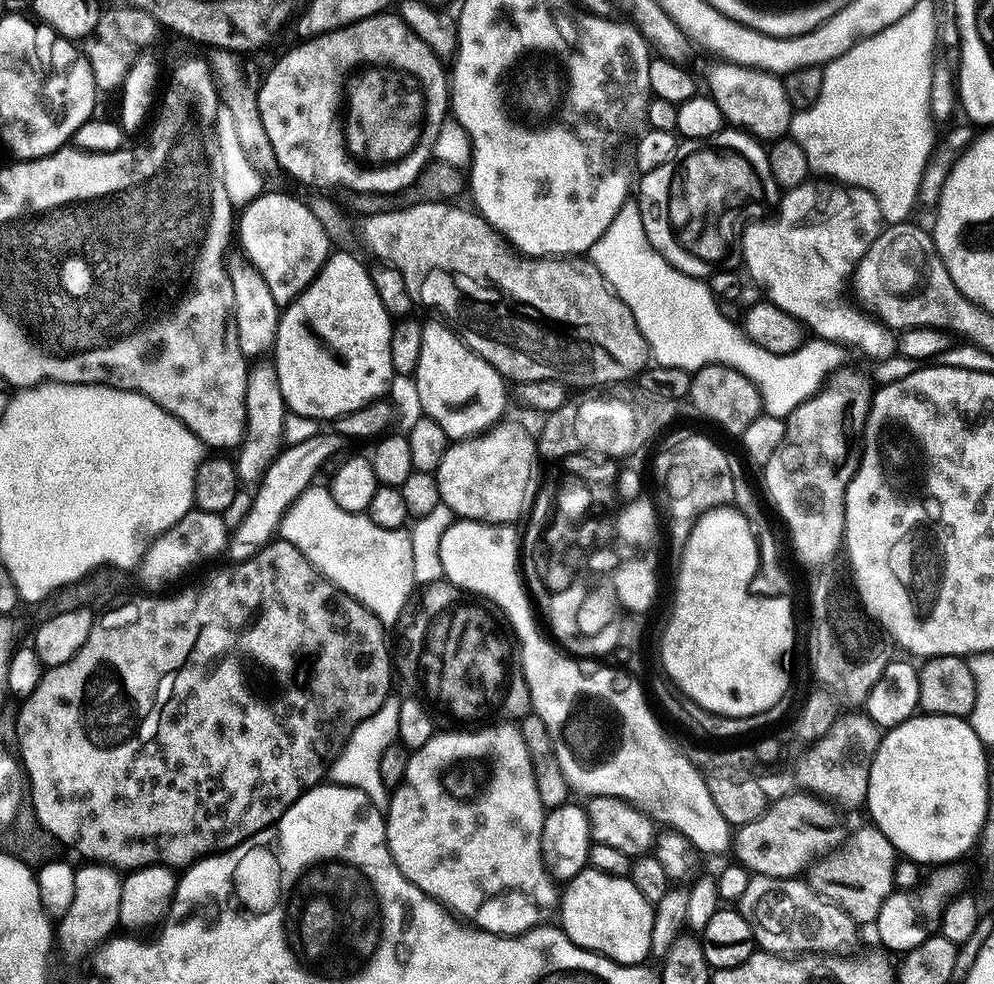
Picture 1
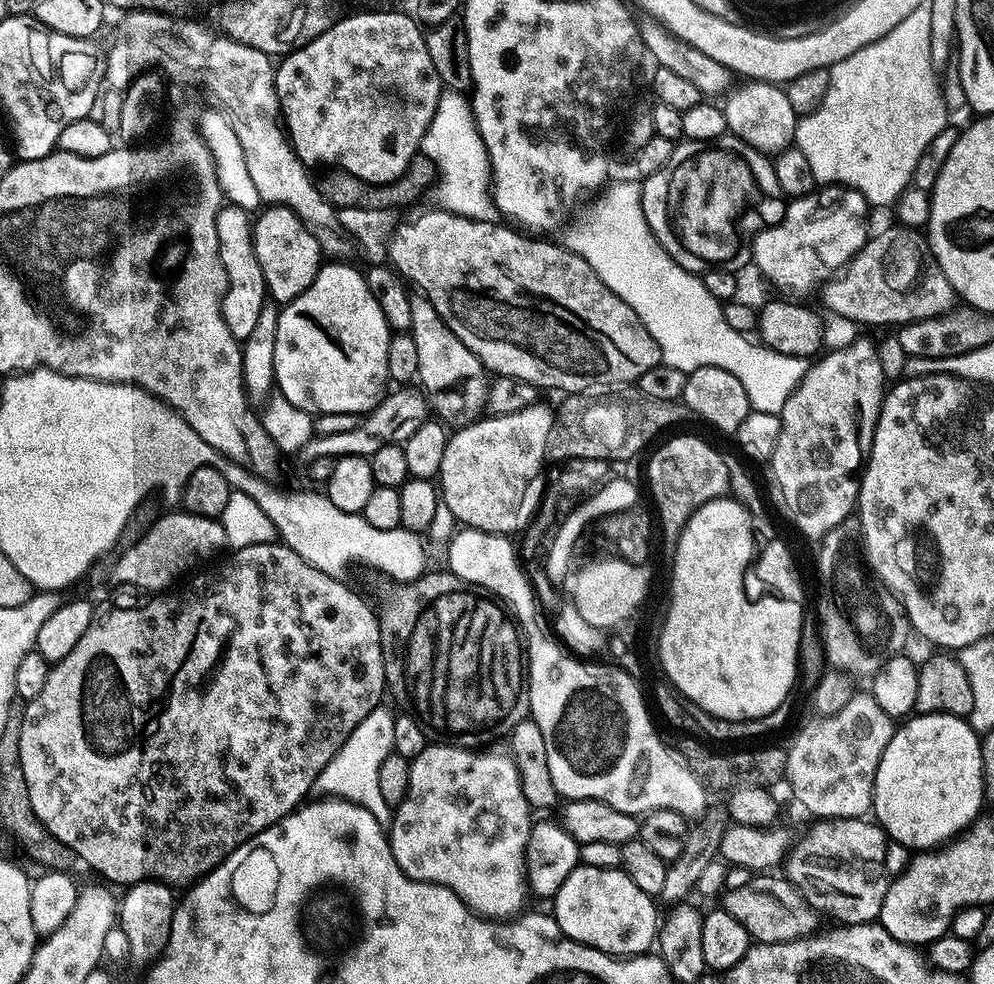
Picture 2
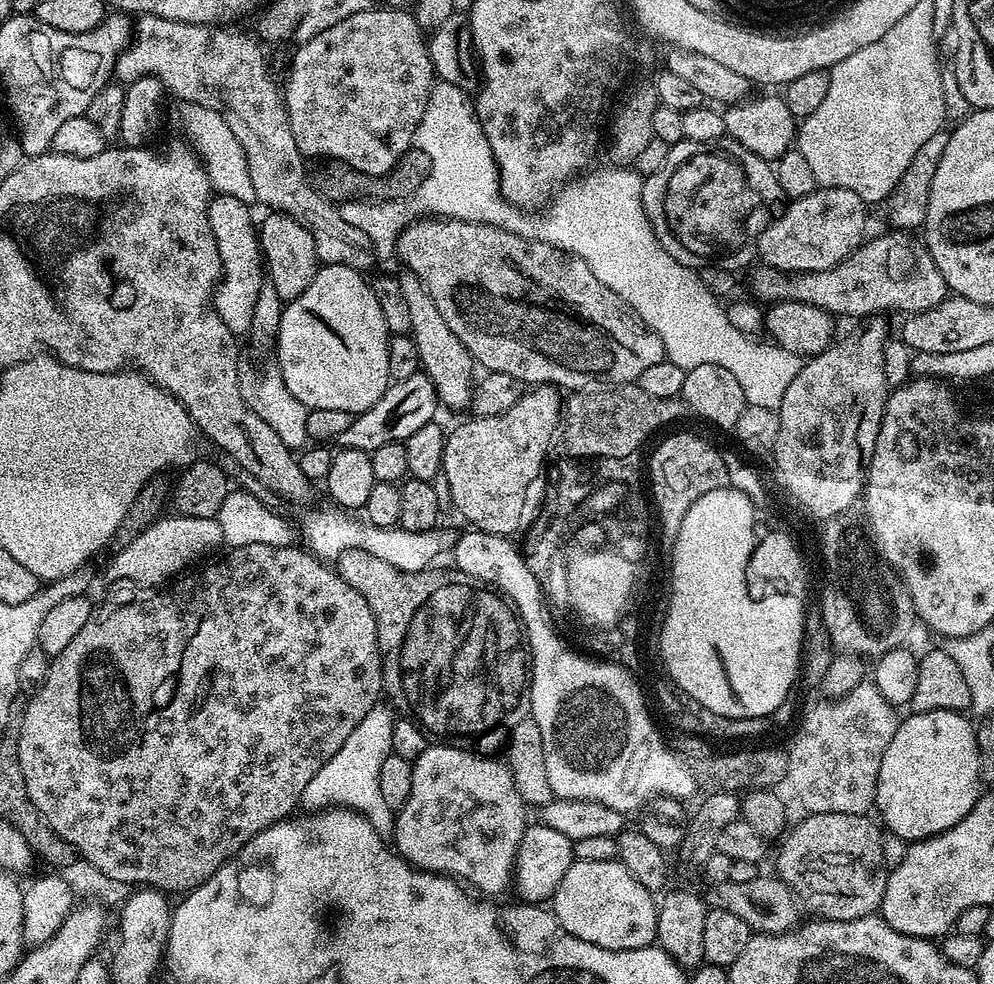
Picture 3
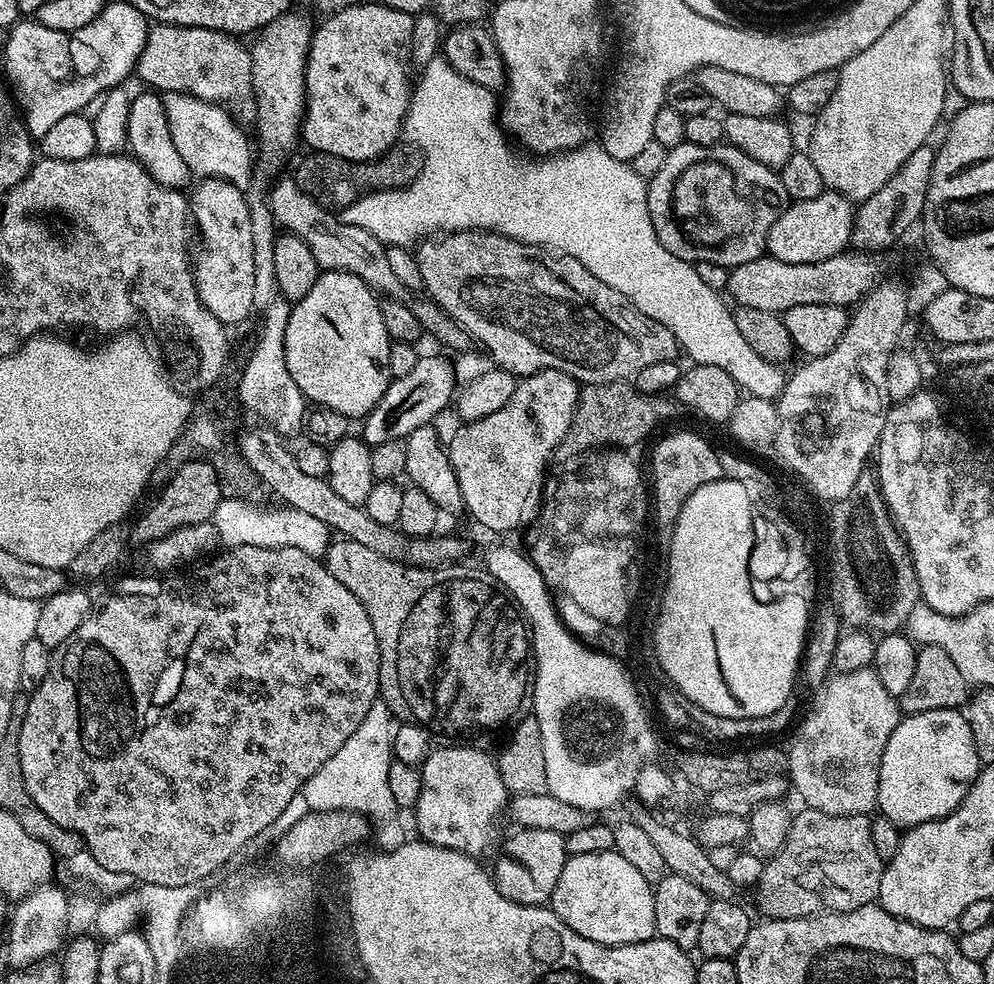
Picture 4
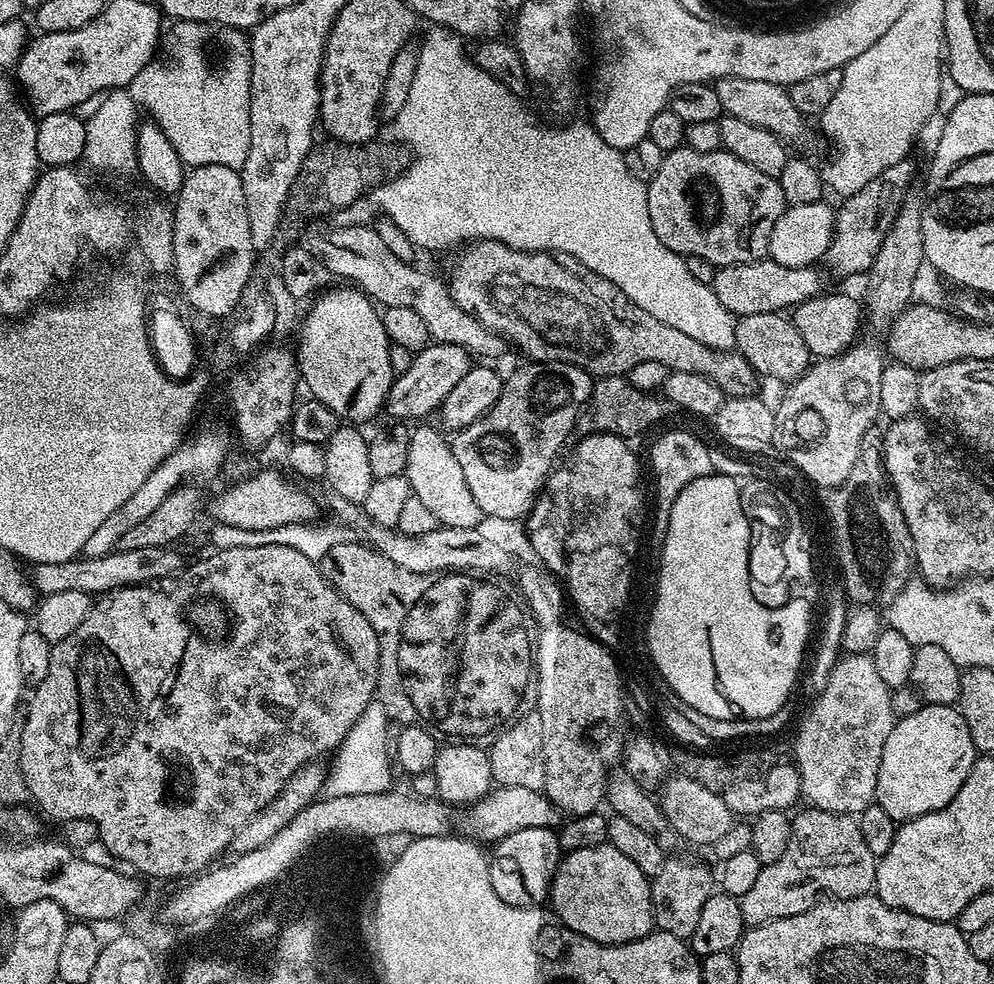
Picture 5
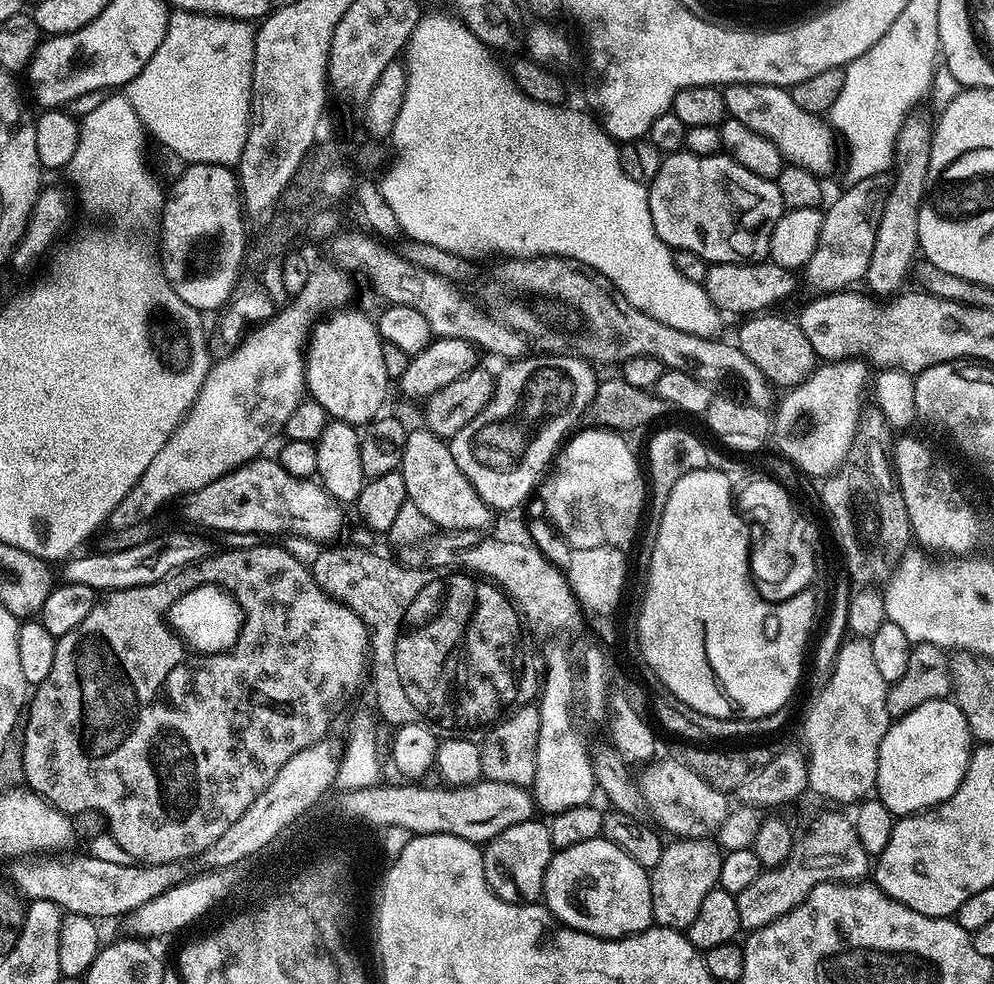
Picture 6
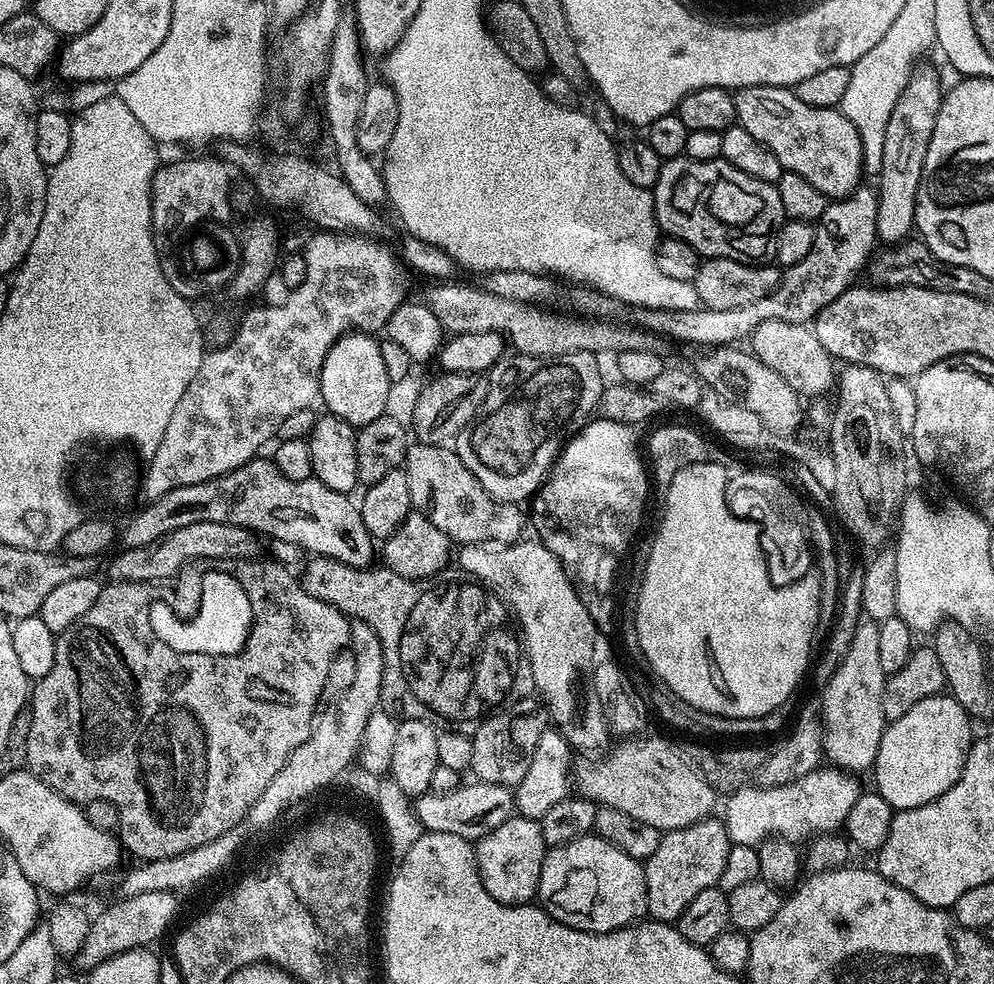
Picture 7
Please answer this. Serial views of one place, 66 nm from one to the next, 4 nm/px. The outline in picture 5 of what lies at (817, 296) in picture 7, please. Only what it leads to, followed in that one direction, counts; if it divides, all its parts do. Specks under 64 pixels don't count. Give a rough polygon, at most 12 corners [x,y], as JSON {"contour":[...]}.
{"contour":[[898,161],[835,209],[826,264],[867,273],[909,195]]}

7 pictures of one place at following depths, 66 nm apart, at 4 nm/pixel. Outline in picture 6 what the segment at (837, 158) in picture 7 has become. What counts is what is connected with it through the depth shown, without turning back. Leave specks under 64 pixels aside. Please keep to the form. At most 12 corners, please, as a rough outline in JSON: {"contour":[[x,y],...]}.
{"contour":[[729,84],[728,116],[818,177],[836,164],[824,116],[774,84]]}

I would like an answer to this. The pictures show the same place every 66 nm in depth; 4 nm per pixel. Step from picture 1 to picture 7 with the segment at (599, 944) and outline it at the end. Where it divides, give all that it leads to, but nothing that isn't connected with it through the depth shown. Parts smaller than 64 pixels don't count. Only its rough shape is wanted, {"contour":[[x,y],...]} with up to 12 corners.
{"contour":[[589,834],[547,849],[538,900],[574,930],[645,919],[644,865]]}

